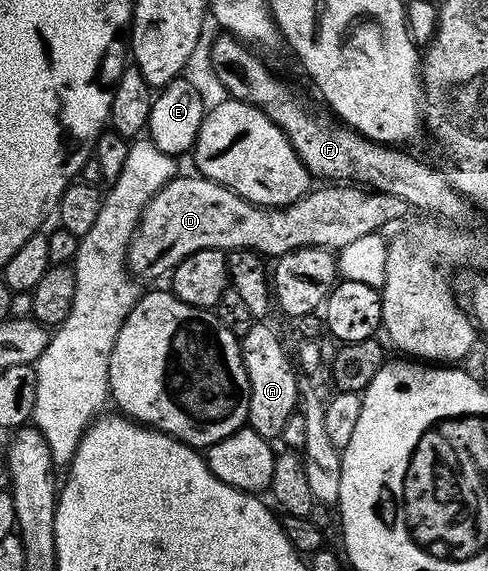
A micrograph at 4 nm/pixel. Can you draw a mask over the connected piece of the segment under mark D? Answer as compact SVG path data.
M194 177L172 178L143 207L143 214L139 217L139 224L131 236L131 243L127 249L127 269L136 279L170 275L175 266L181 264L187 256L203 249L219 249L224 252L255 250L264 256L288 254L306 246L321 246L332 252L338 252L345 244L353 244L358 237L374 234L384 229L385 224L409 212L407 203L399 197L355 184L323 184L320 185L323 186L320 190L312 189L288 206L278 208L254 206L239 194L234 194L228 186L217 184L211 178Z

